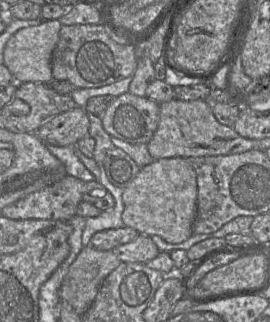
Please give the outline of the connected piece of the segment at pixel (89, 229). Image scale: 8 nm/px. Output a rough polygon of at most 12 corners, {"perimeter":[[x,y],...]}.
{"perimeter":[[103,172],[98,183],[112,195],[113,208],[86,218],[81,238],[90,245],[97,232],[125,227],[123,190]]}

